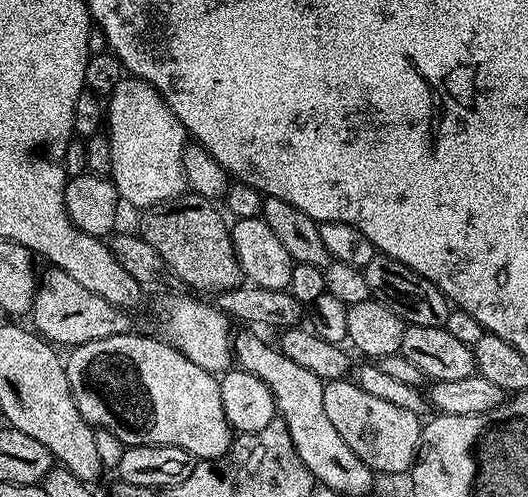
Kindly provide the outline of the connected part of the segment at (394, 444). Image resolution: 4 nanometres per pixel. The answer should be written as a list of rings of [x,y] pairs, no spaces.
[[[352,379],[325,382],[323,411],[327,411],[335,431],[339,431],[339,436],[343,438],[343,443],[347,443],[347,447],[351,447],[351,451],[355,451],[355,455],[359,455],[359,459],[363,459],[363,463],[367,463],[367,467],[372,469],[374,474],[408,474],[412,470],[417,447],[421,443],[422,418],[416,417],[411,411],[403,411],[403,407],[395,407],[392,403],[377,398],[376,395],[367,395],[367,391],[360,389],[357,382]]]

